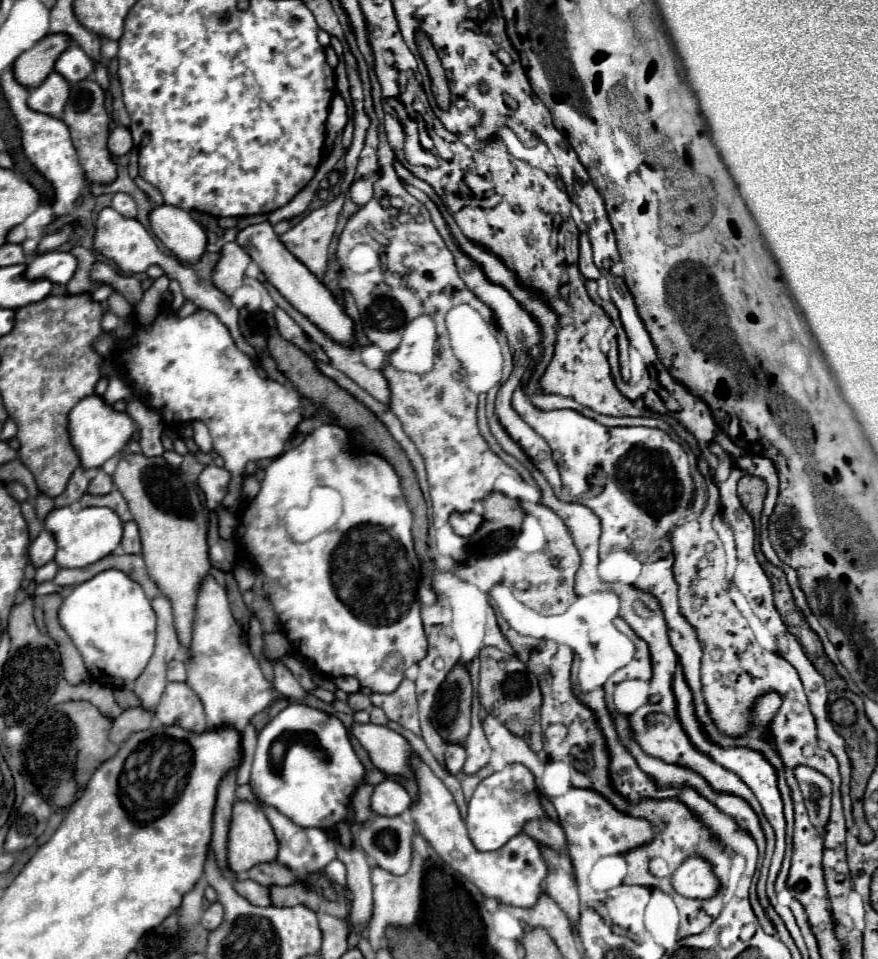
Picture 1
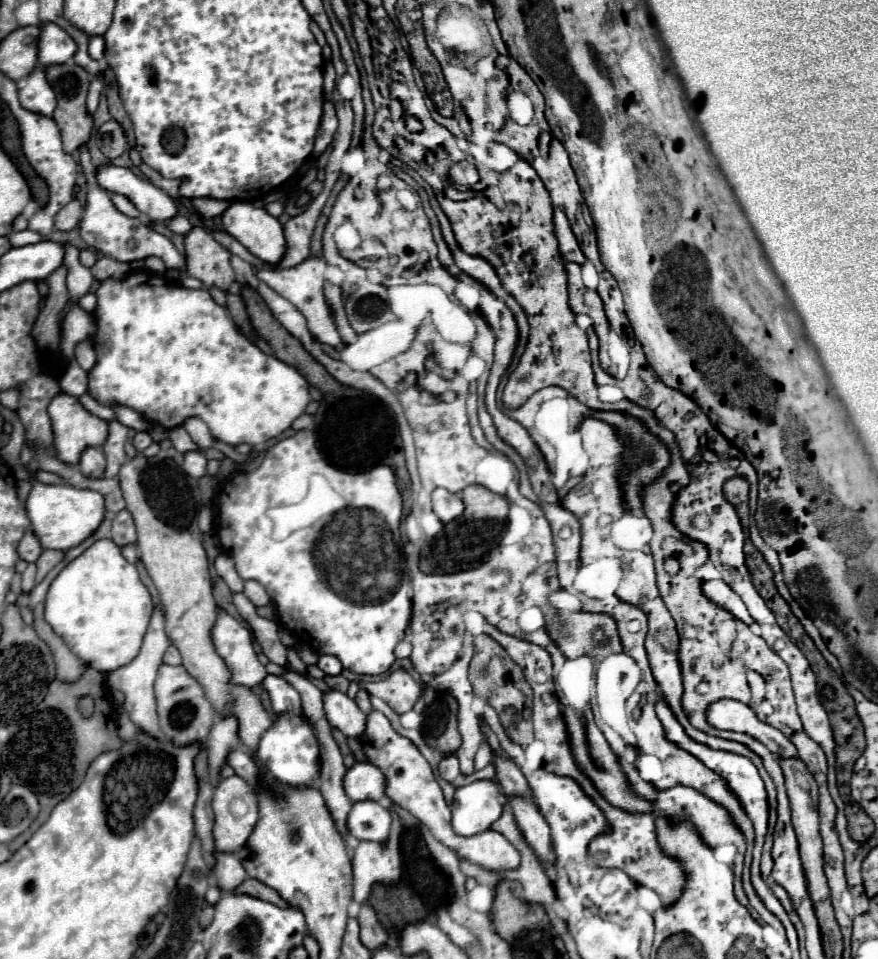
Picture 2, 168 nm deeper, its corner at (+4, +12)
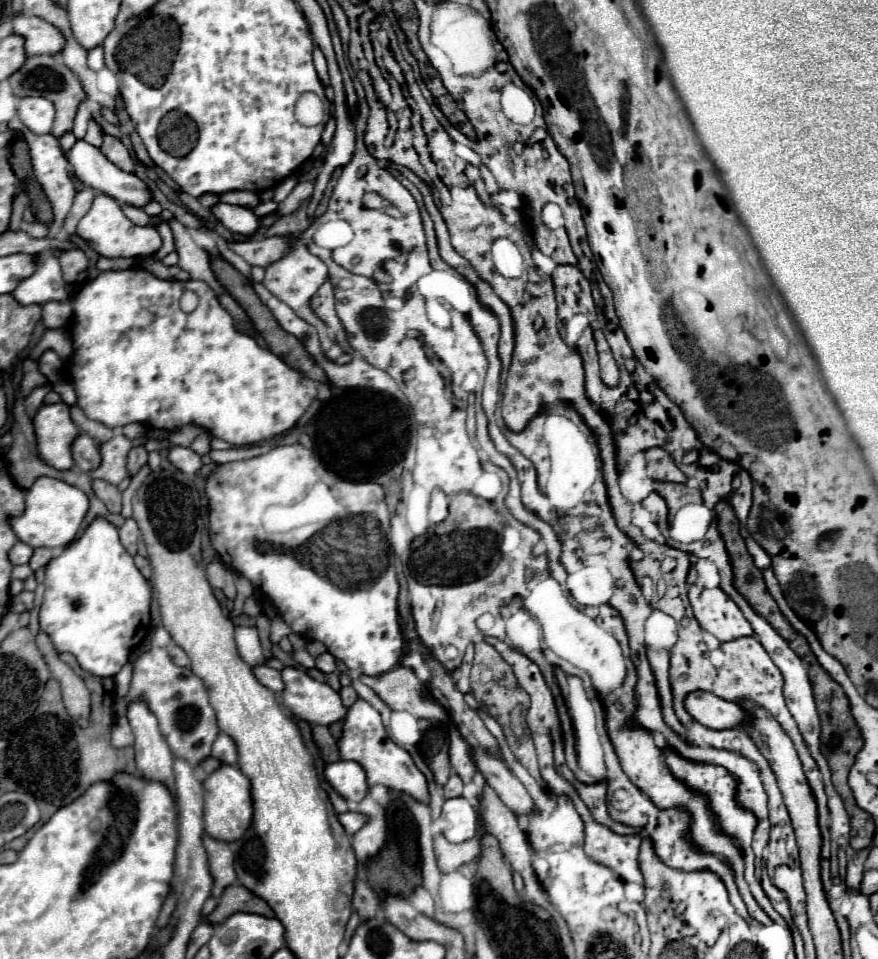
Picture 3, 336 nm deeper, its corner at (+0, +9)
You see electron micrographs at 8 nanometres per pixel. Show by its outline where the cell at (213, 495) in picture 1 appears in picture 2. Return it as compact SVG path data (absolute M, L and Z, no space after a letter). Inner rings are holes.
M186 452L182 468L184 468L184 472L188 476L202 478L206 474L206 464L208 464L208 460L204 458L204 454L200 454L200 452Z

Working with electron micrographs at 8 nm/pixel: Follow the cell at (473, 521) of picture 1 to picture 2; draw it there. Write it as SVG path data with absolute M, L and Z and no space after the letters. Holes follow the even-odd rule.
M444 488L434 490L434 494L432 494L432 506L434 506L436 516L444 524L448 524L450 520L456 520L462 514L462 498L458 494L446 492Z

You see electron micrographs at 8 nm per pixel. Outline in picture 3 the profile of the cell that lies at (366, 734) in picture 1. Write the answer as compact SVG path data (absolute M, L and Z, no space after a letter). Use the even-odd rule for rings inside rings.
M284 667L282 681L282 705L294 719L318 725L330 725L344 719L346 707L330 685L316 681L294 667Z

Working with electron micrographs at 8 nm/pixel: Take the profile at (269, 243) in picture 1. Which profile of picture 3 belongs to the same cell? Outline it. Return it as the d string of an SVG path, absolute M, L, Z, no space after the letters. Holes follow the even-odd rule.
M216 203L212 207L212 213L232 233L240 233L240 235L250 237L260 227L260 221L254 215L254 211L246 209L246 207L236 207L236 205L228 205L228 203Z

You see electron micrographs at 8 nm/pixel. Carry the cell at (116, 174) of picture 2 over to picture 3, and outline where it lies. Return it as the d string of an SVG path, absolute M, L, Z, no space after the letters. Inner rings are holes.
M78 139L66 153L66 159L68 163L72 165L74 169L74 175L86 185L86 187L92 187L100 193L106 193L110 197L114 197L116 201L120 203L128 203L128 205L134 205L134 207L144 207L150 199L152 199L152 193L150 189L146 187L146 183L142 179L138 179L134 173L126 173L122 169L118 169L114 163L110 163L98 147L86 143L84 139Z

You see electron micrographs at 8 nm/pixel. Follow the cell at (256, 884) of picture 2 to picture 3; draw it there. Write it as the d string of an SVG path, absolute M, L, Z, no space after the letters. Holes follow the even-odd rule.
M234 883L234 885L226 887L226 891L222 893L222 897L218 899L216 909L206 917L206 923L218 925L218 923L226 921L230 915L234 915L234 911L250 911L250 913L266 915L266 917L274 915L266 901L262 901L260 897L256 897L254 893L250 893L240 883Z

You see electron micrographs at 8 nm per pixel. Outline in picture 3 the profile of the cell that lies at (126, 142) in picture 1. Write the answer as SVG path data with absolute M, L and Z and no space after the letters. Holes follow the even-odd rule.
M104 135L104 143L102 143L100 151L102 151L116 167L120 167L122 171L128 171L128 173L134 171L134 161L130 159L128 149L126 149L116 137Z

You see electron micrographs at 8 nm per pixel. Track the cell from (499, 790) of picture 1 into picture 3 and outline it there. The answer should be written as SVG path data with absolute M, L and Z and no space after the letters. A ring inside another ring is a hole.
M464 797L446 799L440 817L446 821L444 837L450 843L462 843L476 835L476 809Z

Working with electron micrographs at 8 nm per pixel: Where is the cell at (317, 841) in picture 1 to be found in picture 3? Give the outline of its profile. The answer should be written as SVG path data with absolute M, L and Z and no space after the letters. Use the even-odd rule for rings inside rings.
M218 733L218 739L212 743L212 757L216 757L220 763L234 765L238 759L236 745L226 733Z

